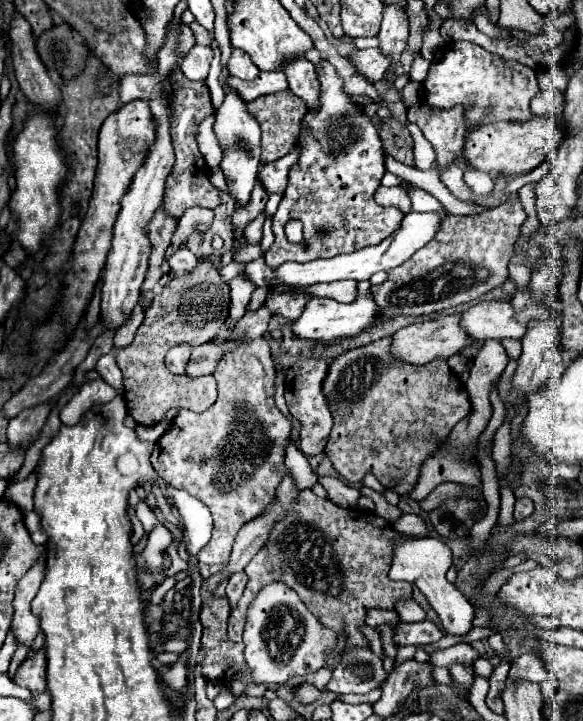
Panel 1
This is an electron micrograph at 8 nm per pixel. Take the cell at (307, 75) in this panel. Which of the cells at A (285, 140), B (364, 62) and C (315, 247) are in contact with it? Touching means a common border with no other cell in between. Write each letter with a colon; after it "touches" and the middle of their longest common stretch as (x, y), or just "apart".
A: touches (298, 97)
B: apart
C: touches (319, 90)

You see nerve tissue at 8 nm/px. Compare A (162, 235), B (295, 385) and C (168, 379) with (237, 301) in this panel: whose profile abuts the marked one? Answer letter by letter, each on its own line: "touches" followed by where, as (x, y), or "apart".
A: apart
B: apart
C: touches (228, 304)

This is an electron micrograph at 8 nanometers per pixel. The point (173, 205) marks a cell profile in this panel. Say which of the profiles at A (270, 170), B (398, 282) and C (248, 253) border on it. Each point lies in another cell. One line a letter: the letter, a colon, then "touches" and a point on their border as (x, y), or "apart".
A: apart
B: apart
C: apart

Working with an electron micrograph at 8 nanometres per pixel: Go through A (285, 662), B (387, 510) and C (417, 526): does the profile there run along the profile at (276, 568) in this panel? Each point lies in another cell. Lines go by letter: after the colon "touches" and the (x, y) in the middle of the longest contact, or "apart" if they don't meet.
A: touches (298, 597)
B: touches (382, 517)
C: touches (396, 530)

